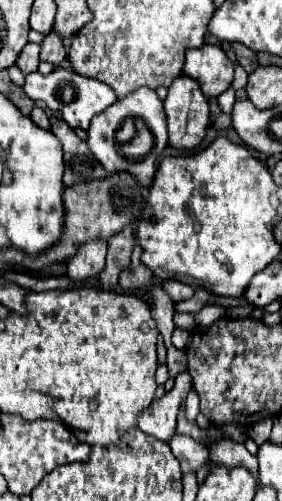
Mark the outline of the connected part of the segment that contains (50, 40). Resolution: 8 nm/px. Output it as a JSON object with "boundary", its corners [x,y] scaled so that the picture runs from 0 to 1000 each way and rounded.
{"boundary":[[[167,68],[167,76],[145,88],[145,108],[138,120],[145,124],[181,124],[181,128],[216,128],[230,116],[230,96],[223,96],[223,80],[202,68]]]}

